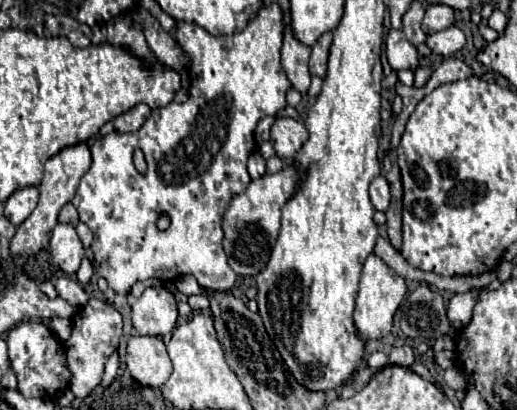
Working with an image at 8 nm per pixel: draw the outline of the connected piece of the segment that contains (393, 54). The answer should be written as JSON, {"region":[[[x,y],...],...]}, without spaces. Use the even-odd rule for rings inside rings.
{"region":[[[390,29],[388,39],[386,39],[386,55],[388,55],[388,63],[394,71],[400,71],[400,69],[416,71],[420,67],[420,53],[402,35],[402,31]]]}

